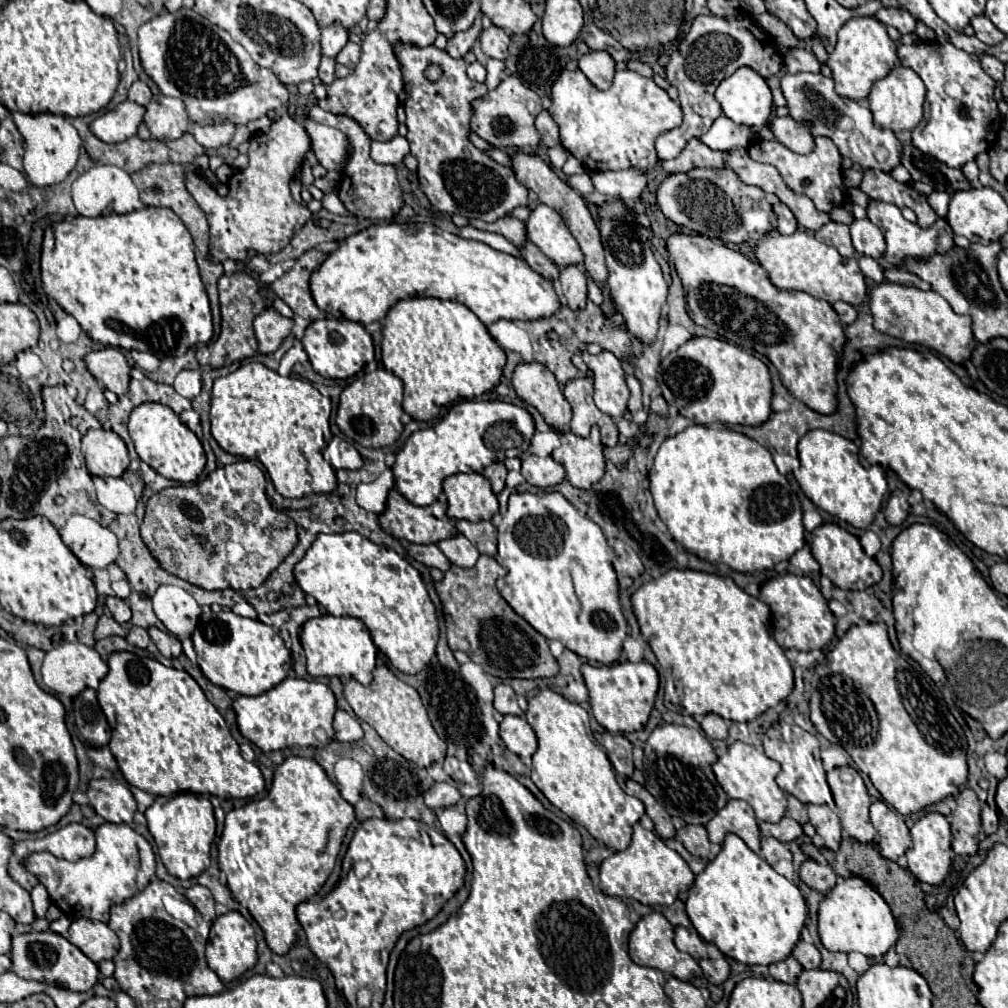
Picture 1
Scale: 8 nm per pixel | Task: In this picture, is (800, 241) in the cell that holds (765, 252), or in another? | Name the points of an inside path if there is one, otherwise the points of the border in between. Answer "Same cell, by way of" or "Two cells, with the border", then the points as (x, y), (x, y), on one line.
Same cell, by way of (782, 247)

